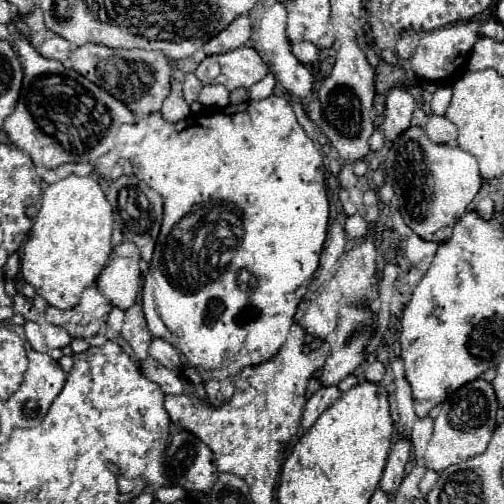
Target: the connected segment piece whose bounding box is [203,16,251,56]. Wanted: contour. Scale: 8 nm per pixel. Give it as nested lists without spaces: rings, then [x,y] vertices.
[[[239,16],[233,24],[229,24],[221,34],[217,34],[213,40],[209,40],[205,44],[205,54],[213,56],[213,54],[223,54],[223,52],[231,52],[235,48],[241,48],[247,44],[247,40],[251,38],[251,22],[247,16]]]

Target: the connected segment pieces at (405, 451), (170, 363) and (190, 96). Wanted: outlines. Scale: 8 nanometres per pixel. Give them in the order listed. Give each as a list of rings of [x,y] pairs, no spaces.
[[[397,440],[387,456],[387,464],[379,482],[379,488],[387,494],[387,496],[395,496],[399,492],[403,474],[405,474],[405,464],[409,460],[411,454],[411,444],[405,440]]]
[[[151,338],[151,344],[149,344],[149,356],[153,360],[157,360],[159,364],[163,364],[165,368],[175,368],[179,364],[179,354],[177,350],[167,344],[165,340],[161,338]]]
[[[187,74],[185,82],[183,82],[183,100],[185,100],[187,104],[197,102],[197,96],[199,96],[201,88],[203,88],[203,84],[195,78],[195,74]]]

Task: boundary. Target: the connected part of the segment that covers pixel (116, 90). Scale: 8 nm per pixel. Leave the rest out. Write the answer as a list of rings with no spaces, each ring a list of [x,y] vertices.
[[[83,44],[69,52],[67,66],[125,102],[139,118],[159,112],[163,100],[171,94],[171,66],[159,50],[111,50],[97,44]]]

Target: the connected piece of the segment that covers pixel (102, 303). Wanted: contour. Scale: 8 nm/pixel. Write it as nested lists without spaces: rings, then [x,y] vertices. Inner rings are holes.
[[[91,284],[83,290],[79,302],[73,308],[59,310],[55,306],[49,306],[43,312],[43,320],[47,324],[63,326],[73,338],[89,338],[97,334],[101,324],[107,320],[111,306],[113,304],[101,294],[101,290]]]

